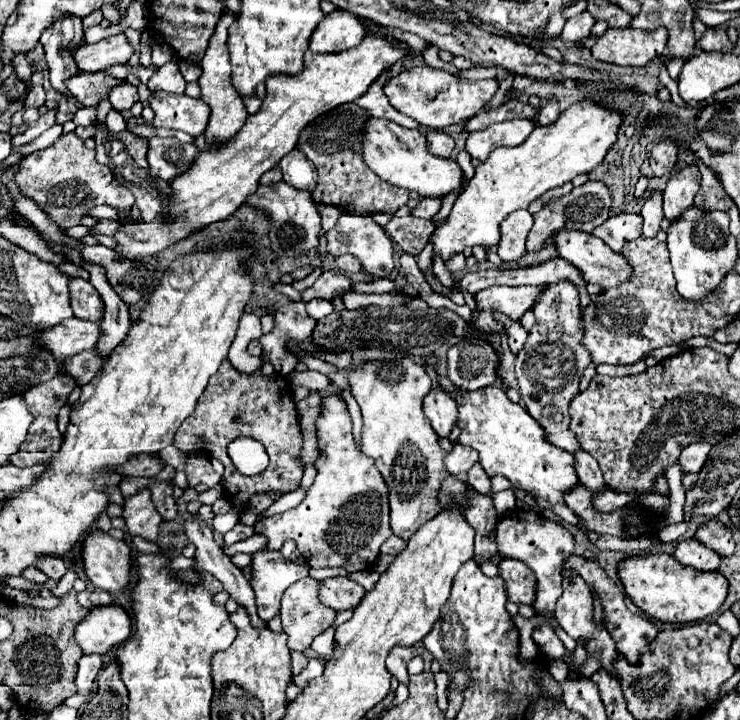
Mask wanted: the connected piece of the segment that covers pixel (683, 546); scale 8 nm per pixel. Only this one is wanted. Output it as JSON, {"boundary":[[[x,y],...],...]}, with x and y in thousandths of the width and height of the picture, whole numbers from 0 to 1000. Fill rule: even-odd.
{"boundary":[[[931,747],[931,750],[920,750],[915,756],[915,764],[912,764],[912,775],[926,783],[926,786],[936,786],[942,792],[969,792],[972,789],[972,781],[974,781],[974,772],[955,761],[953,756],[947,756],[945,750],[939,747]]]}

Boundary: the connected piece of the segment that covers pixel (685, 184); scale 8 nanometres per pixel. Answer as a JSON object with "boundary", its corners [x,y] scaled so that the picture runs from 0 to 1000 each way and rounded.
{"boundary":[[[939,228],[926,231],[915,242],[909,242],[896,264],[896,294],[904,308],[915,306],[931,286],[936,286],[936,275],[947,258],[947,242]]]}

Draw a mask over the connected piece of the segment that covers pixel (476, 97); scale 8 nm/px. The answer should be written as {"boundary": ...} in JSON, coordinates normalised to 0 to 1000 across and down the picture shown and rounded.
{"boundary":[[[561,92],[553,97],[542,97],[536,106],[528,106],[523,111],[523,119],[518,119],[531,150],[536,150],[547,161],[555,161],[566,172],[591,181],[642,161],[669,133],[672,122],[674,122],[672,111],[645,111],[645,114],[620,111],[607,100],[588,97],[580,92]]]}

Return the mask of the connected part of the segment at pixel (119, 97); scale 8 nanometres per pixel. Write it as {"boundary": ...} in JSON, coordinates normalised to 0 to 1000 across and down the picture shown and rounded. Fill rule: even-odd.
{"boundary":[[[166,117],[166,119],[158,119],[150,125],[147,131],[147,139],[153,144],[153,150],[158,156],[166,156],[166,153],[177,153],[177,147],[188,139],[185,133],[185,122],[177,119],[177,117]]]}

